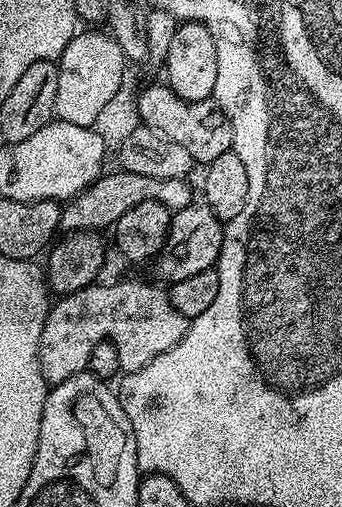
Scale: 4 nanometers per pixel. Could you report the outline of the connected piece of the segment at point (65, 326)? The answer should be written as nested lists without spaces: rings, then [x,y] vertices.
[[[113,282],[110,286],[94,284],[74,294],[58,297],[49,307],[49,315],[43,324],[43,336],[39,336],[39,372],[50,387],[63,384],[71,376],[82,373],[89,365],[91,348],[100,342],[113,342],[119,352],[119,364],[125,374],[135,372],[155,356],[167,352],[167,348],[177,346],[183,340],[187,329],[187,319],[171,304],[164,289],[152,286],[149,282]]]

